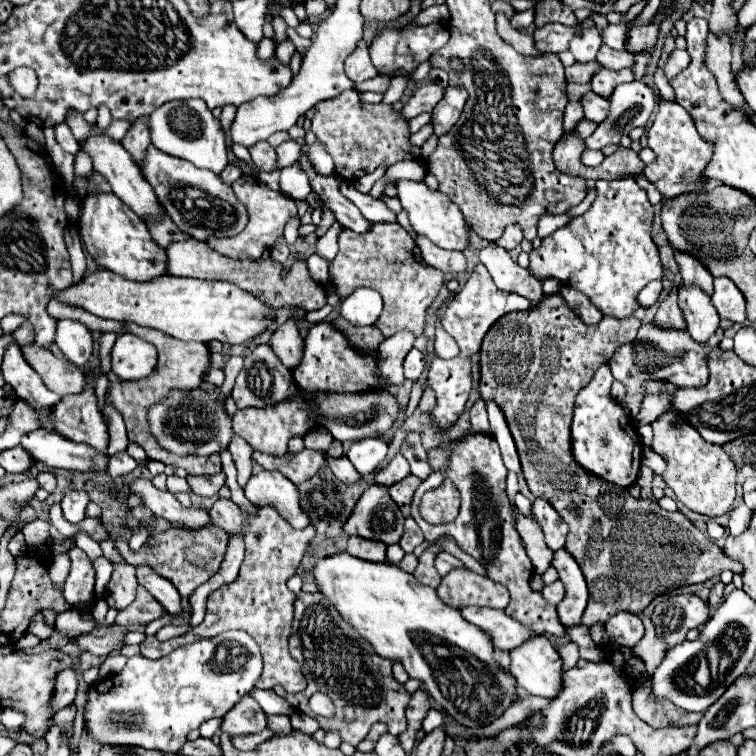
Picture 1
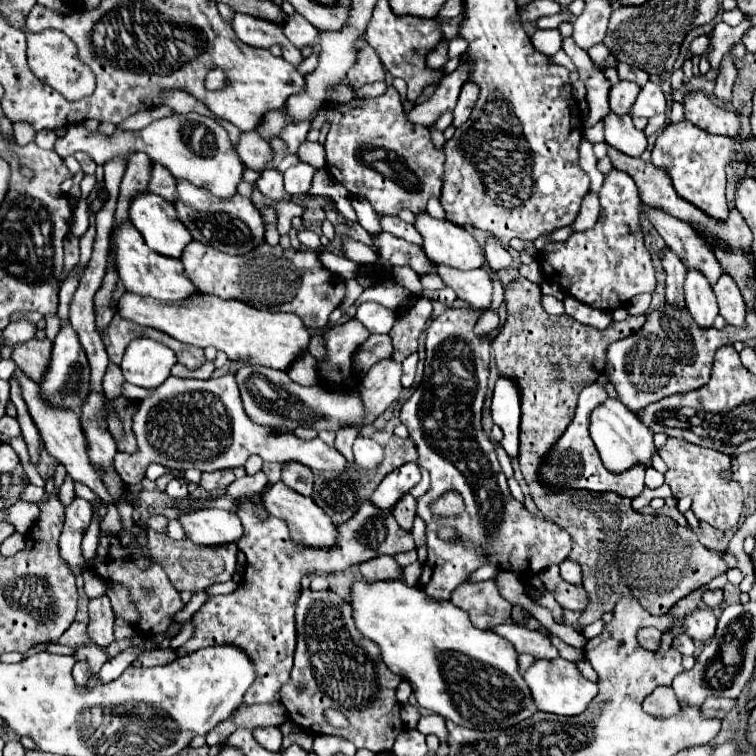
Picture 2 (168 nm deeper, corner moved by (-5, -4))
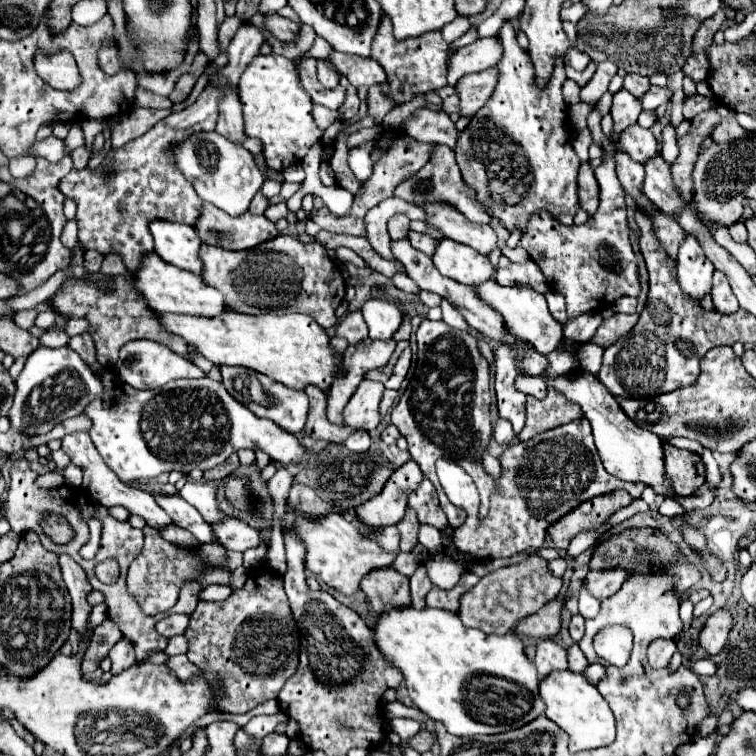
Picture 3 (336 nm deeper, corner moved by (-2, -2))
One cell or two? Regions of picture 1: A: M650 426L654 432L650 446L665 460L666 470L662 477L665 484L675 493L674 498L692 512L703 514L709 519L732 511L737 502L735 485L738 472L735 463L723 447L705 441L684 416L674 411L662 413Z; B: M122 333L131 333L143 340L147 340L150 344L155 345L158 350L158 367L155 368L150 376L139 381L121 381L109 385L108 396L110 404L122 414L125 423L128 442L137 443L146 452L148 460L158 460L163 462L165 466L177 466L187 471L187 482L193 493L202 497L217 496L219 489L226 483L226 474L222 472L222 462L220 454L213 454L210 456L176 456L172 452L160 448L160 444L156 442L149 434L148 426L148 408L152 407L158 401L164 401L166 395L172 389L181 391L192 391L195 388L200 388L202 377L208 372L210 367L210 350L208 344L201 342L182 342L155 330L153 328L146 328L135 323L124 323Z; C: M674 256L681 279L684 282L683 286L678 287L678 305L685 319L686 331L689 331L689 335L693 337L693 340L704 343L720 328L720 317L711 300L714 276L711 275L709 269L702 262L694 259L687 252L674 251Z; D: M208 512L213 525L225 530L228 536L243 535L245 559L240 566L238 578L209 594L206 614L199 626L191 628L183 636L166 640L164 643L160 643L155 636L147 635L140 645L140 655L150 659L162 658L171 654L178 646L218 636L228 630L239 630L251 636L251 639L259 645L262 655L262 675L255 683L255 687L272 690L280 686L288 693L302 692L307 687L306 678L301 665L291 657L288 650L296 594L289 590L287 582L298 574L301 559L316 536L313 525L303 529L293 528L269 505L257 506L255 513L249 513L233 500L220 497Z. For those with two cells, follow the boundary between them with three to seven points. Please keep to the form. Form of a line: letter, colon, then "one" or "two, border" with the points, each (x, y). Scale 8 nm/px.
A: one
B: two, border (221, 471), (211, 474), (189, 475)
C: two, border (684, 283), (697, 284), (710, 295)
D: one

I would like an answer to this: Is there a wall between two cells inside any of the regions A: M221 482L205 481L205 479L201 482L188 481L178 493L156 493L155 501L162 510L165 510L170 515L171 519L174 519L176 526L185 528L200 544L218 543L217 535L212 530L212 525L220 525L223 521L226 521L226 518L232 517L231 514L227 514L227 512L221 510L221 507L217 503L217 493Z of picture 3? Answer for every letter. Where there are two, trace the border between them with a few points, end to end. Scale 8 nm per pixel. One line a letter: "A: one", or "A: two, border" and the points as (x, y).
A: two, border (177, 493), (188, 501), (201, 517), (211, 525)

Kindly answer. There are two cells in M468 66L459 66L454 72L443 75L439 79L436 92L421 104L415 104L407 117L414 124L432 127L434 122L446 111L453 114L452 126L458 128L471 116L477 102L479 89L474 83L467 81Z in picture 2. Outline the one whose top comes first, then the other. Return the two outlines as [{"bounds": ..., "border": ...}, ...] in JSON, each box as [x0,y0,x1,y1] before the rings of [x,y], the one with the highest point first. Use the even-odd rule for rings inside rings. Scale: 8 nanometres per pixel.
[{"bounds":[407,66,468,127],"border":[[[459,66],[454,72],[443,75],[439,79],[436,92],[421,104],[415,104],[407,117],[414,124],[432,127],[434,122],[446,111],[451,111],[457,104],[457,99],[468,77],[468,66]]]},{"bounds":[451,81,479,128],"border":[[[466,81],[462,85],[459,98],[457,99],[457,104],[455,108],[451,110],[451,114],[453,114],[452,126],[458,128],[461,124],[464,124],[468,117],[471,116],[472,109],[477,102],[479,95],[478,86],[474,83],[470,83],[470,81]]]}]

